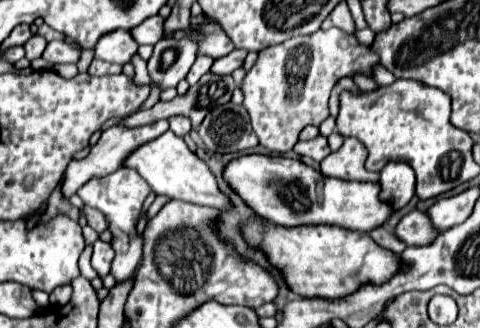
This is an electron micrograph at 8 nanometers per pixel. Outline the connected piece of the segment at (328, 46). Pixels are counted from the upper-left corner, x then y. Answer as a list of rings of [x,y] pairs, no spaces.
[[[340,28],[318,30],[264,48],[240,86],[244,92],[242,104],[250,114],[250,124],[260,144],[270,152],[290,152],[304,126],[320,126],[328,116],[328,98],[334,84],[344,76],[354,78],[356,74],[372,78],[374,66],[380,64],[378,60],[372,48],[360,44],[354,40],[354,34],[346,34]]]

